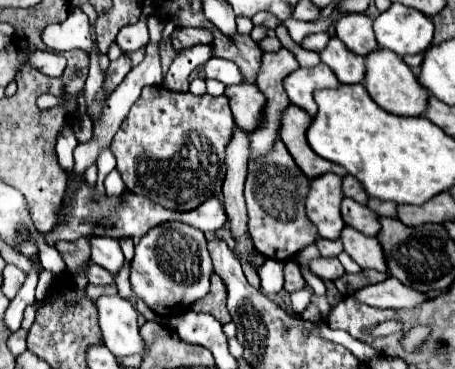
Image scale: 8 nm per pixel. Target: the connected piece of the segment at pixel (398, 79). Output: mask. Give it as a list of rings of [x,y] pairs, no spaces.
[[[379,47],[377,51],[369,53],[365,61],[367,61],[365,87],[367,87],[369,95],[371,95],[371,99],[379,107],[383,107],[385,111],[389,111],[393,115],[405,115],[405,117],[419,117],[419,115],[425,113],[429,93],[421,87],[421,83],[413,75],[413,71],[405,65],[405,61],[399,55]]]

